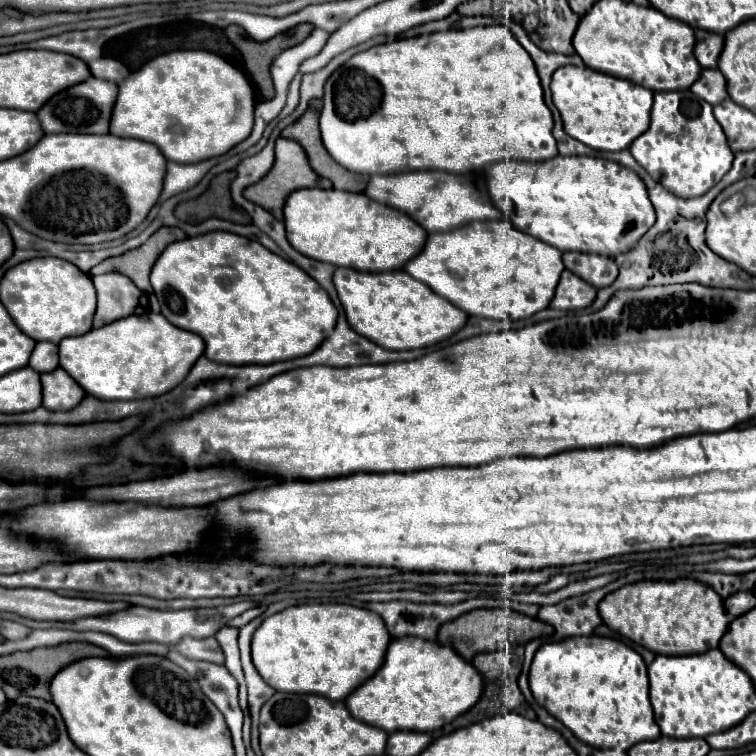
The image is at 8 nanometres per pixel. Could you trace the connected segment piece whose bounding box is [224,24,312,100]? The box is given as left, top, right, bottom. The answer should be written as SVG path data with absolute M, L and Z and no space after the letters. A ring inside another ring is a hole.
M300 24L300 26L280 34L280 36L274 36L268 42L256 42L252 38L248 38L240 26L228 26L224 32L226 32L228 40L242 54L244 66L246 66L252 82L260 90L262 98L268 100L270 96L274 96L274 86L272 86L272 78L270 78L272 60L282 50L300 44L312 32L312 26L310 24Z

